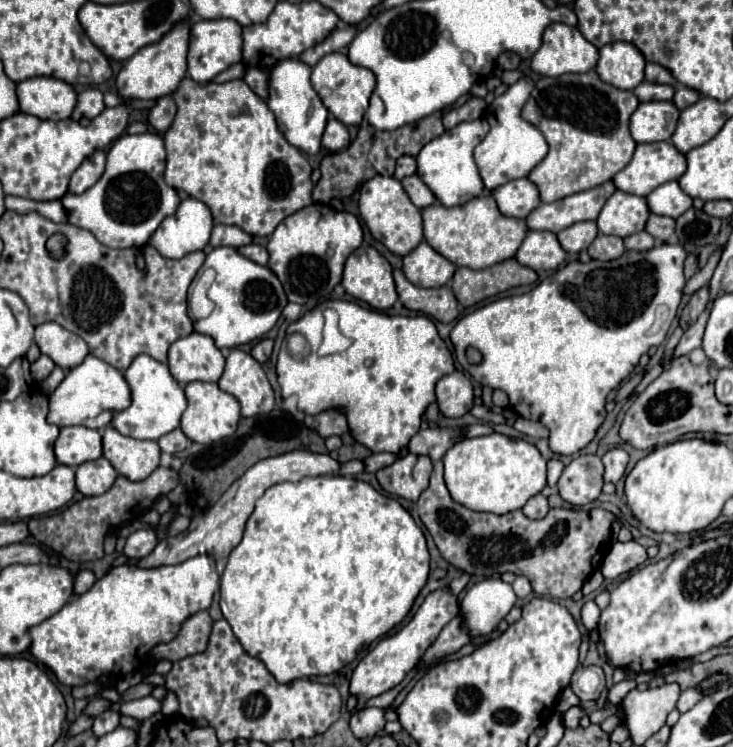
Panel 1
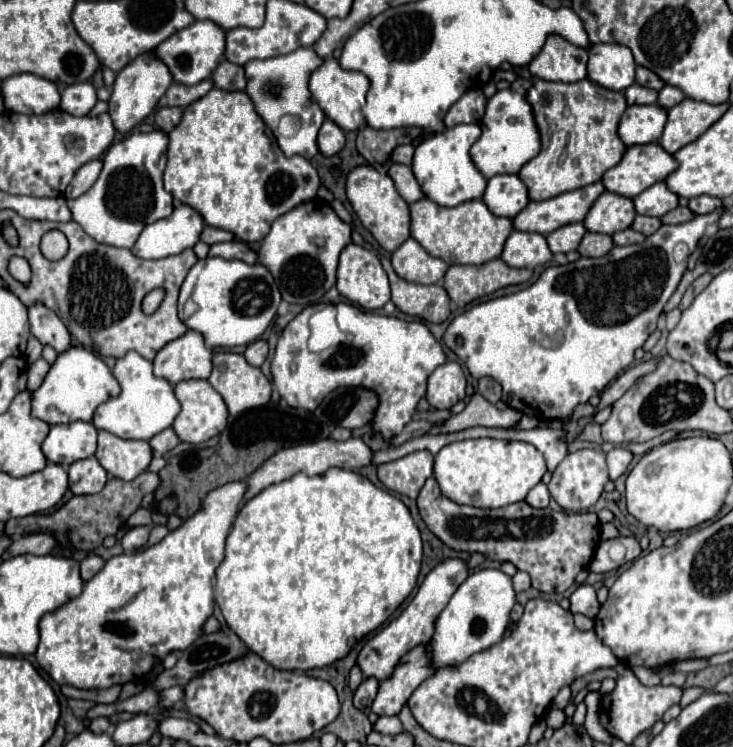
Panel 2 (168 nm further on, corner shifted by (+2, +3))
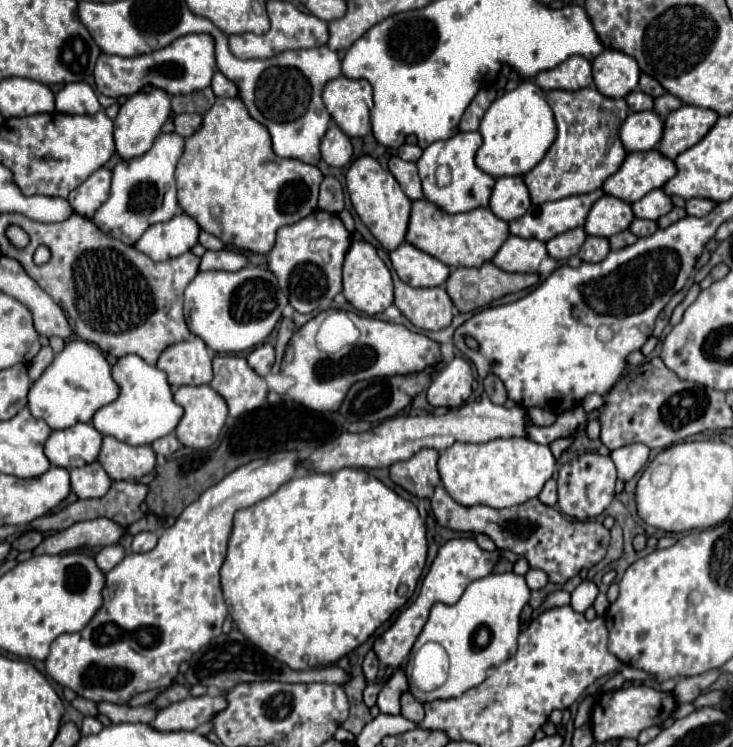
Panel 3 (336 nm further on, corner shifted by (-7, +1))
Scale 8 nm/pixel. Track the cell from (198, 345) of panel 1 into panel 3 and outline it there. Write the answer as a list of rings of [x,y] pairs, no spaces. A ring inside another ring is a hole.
[[[201,337],[171,345],[161,353],[157,367],[167,373],[171,387],[181,385],[205,385],[213,379],[211,353]]]

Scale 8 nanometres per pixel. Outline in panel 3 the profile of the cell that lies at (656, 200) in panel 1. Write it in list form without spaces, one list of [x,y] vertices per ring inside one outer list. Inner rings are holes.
[[[653,189],[643,199],[635,201],[631,207],[633,207],[635,217],[657,221],[659,217],[667,215],[673,209],[673,203],[671,203],[671,197],[663,189]]]

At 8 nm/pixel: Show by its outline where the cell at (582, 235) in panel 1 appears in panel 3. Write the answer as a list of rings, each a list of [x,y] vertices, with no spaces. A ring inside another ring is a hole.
[[[577,227],[577,229],[571,229],[571,231],[565,231],[557,237],[553,237],[549,243],[547,243],[547,251],[553,259],[557,261],[563,261],[563,259],[569,259],[571,255],[577,255],[577,251],[581,249],[581,245],[585,243],[587,239],[587,233],[583,227]]]

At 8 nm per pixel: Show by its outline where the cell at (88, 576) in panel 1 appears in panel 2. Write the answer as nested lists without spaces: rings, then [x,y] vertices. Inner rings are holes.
[[[88,555],[82,563],[80,563],[80,573],[82,573],[82,579],[84,581],[88,581],[88,579],[92,579],[98,571],[100,571],[100,567],[104,565],[104,559],[100,557],[100,555]]]

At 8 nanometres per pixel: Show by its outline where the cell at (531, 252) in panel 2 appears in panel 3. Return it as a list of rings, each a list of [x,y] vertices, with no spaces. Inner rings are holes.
[[[511,235],[493,257],[493,263],[509,273],[535,273],[545,257],[549,257],[549,253],[543,241]]]

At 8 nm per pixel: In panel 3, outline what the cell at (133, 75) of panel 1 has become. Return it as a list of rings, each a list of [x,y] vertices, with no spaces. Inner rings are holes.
[[[145,85],[137,93],[127,97],[127,101],[121,105],[119,115],[115,119],[115,149],[117,149],[119,157],[133,159],[133,157],[149,151],[149,147],[153,145],[155,137],[161,131],[161,125],[169,119],[169,115],[171,115],[171,97],[163,89]]]

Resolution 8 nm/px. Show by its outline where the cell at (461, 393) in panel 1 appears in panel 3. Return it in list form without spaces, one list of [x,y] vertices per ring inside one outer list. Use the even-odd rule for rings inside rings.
[[[455,357],[433,377],[427,391],[427,401],[433,407],[457,409],[469,399],[471,385],[473,375],[469,363],[463,357]]]

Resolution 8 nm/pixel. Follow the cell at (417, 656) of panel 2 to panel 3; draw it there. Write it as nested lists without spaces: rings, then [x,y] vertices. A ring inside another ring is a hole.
[[[399,667],[391,679],[383,685],[383,689],[379,691],[377,697],[377,705],[381,713],[389,713],[389,715],[397,715],[401,711],[401,695],[409,691],[409,681],[405,675],[405,669]]]

